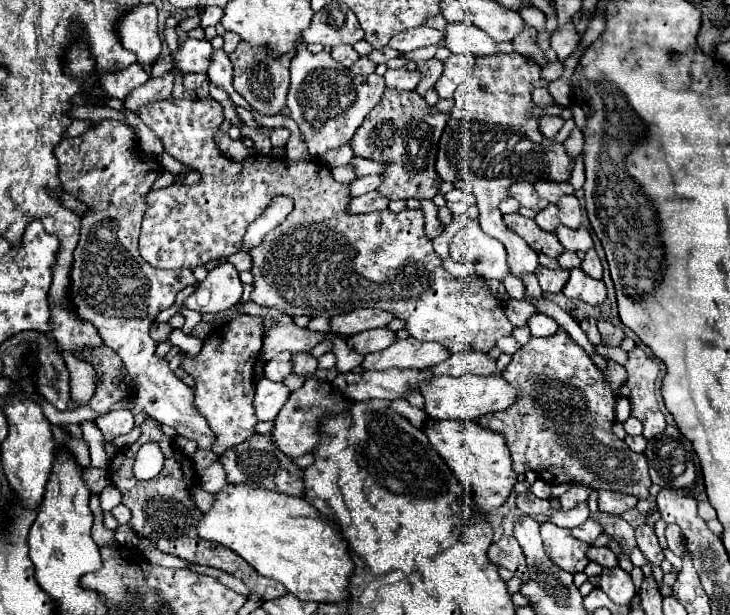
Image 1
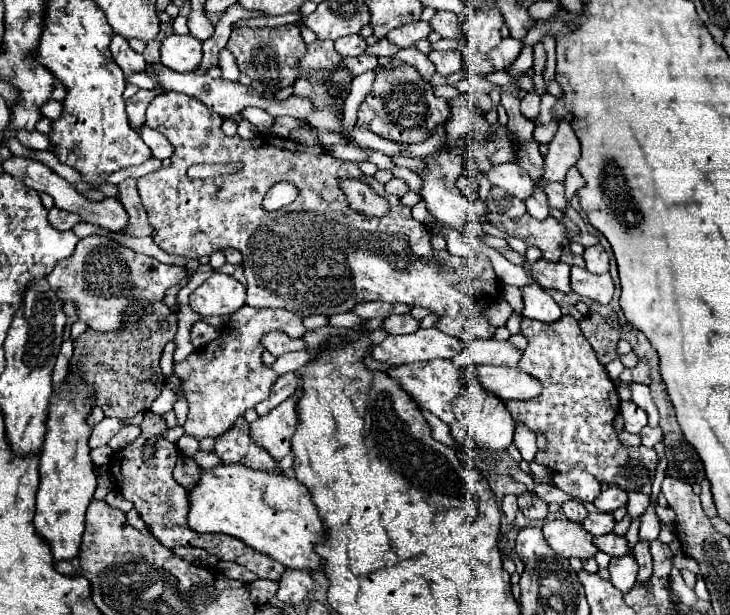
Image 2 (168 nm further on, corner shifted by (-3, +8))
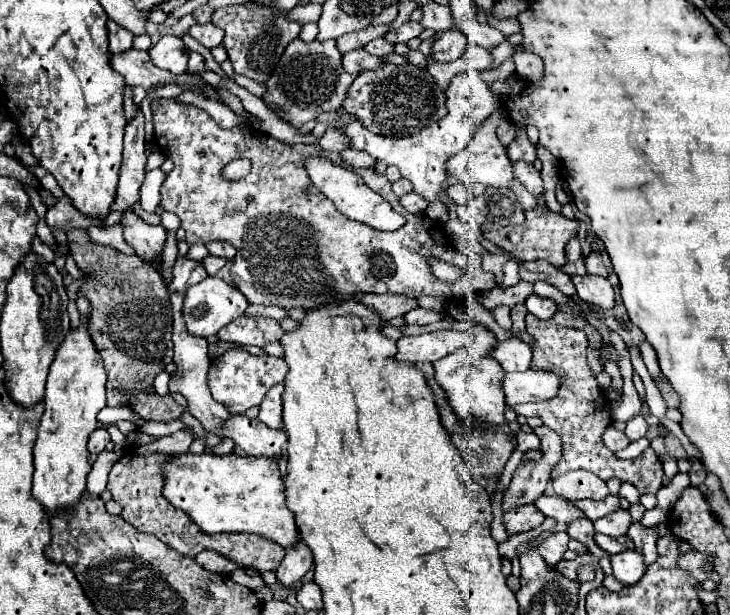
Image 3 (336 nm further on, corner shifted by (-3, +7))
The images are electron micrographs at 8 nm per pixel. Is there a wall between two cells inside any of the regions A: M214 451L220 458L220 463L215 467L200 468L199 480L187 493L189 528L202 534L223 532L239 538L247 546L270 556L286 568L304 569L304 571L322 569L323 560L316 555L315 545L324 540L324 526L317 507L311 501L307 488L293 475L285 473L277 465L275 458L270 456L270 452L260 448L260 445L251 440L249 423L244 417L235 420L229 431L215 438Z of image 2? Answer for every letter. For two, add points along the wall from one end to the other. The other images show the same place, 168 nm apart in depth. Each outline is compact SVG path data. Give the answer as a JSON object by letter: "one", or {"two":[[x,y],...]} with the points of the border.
{"A":{"two":[[220,462],[238,462],[254,469],[284,472]]}}

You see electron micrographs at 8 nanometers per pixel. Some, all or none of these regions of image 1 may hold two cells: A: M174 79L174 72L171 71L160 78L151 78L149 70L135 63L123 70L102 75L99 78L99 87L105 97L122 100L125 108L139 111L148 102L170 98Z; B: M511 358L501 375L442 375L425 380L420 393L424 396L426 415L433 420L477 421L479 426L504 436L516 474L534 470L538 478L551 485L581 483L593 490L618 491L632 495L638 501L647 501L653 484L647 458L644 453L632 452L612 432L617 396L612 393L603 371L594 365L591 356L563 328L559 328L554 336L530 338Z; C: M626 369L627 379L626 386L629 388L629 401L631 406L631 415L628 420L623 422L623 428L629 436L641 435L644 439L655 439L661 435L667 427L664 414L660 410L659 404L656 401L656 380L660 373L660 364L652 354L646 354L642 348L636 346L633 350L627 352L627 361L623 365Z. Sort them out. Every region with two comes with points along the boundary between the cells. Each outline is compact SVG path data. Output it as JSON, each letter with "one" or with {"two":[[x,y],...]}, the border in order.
{"A":{"two":[[150,78],[136,87],[125,98],[125,101]]},"B":{"two":[[501,374],[516,391],[515,398],[504,409],[485,413],[476,420]]},"C":{"two":[[631,416],[635,417],[642,424],[641,434]]}}

